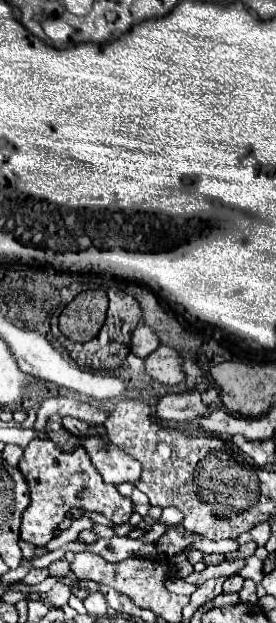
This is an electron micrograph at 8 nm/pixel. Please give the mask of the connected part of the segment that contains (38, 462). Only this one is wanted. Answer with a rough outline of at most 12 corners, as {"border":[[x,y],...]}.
{"border":[[24,447],[30,487],[20,537],[46,545],[70,509],[128,523],[130,499],[102,481],[84,447]]}

